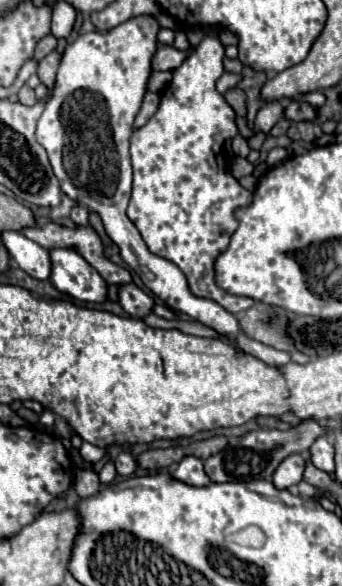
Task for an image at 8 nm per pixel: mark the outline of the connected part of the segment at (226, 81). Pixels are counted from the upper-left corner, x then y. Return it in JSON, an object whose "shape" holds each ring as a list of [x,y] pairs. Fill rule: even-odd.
{"shape":[[[224,72],[224,74],[220,76],[220,80],[216,82],[216,90],[218,90],[220,94],[224,94],[226,90],[234,88],[234,86],[238,84],[238,80],[240,80],[240,76],[238,76],[238,74],[230,74],[230,72]]]}

